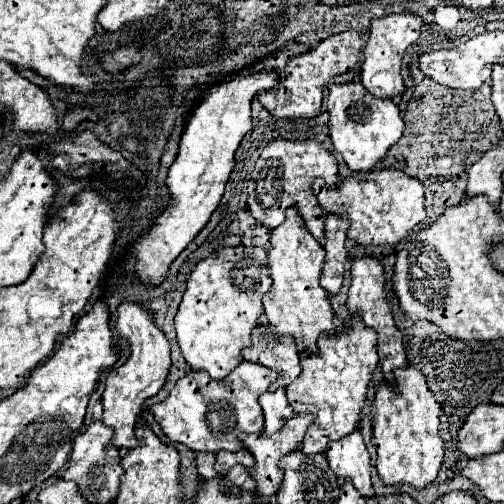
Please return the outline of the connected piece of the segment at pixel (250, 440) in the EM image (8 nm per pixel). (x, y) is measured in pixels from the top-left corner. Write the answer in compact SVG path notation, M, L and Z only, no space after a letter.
M295 414L293 418L285 420L283 428L279 432L275 432L275 436L267 436L267 434L261 434L261 436L239 436L239 440L245 444L245 448L255 456L255 466L249 468L249 474L257 482L257 496L261 498L261 502L269 502L275 496L275 492L279 490L279 484L283 480L283 472L279 472L279 460L287 452L297 450L297 446L301 444L307 428L311 426L311 420L313 420L311 414Z

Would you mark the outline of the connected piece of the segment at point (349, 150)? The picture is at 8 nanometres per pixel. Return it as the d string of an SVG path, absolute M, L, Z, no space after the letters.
M331 82L327 110L331 116L327 126L333 146L343 156L345 164L357 172L369 172L403 134L403 118L397 104L391 98L379 100L371 96L359 82L345 84Z

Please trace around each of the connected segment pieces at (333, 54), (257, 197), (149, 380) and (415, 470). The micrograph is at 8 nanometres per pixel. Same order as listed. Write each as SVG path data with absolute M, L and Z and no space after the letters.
M347 30L347 32L341 32L341 34L329 36L323 42L319 42L317 48L313 48L313 50L301 54L301 56L291 58L285 66L285 76L283 76L281 84L273 90L261 92L257 96L257 100L271 114L273 112L281 114L277 110L287 110L285 112L287 118L313 118L321 112L325 84L335 76L347 74L359 62L359 56L361 56L361 38L359 38L357 32Z
M285 138L271 140L265 146L261 158L257 160L253 176L247 184L249 210L251 210L253 218L271 230L283 222L285 210L289 206L295 206L299 212L303 212L307 230L321 242L325 212L321 210L321 206L311 190L311 184L315 178L325 178L329 186L333 186L337 182L337 160L321 142L317 142L317 140L285 140Z
M123 302L119 306L117 314L119 314L119 318L117 318L119 334L117 336L121 336L129 342L131 356L121 368L111 370L107 376L105 392L101 396L103 424L113 428L113 432L115 432L111 446L131 450L137 446L135 426L137 426L137 416L141 412L141 406L147 398L155 396L163 388L169 368L171 368L171 352L169 352L169 342L167 342L165 334L155 326L153 316L145 308L141 308L139 304Z
M405 366L397 370L397 386L391 388L387 382L379 382L375 390L375 400L371 404L373 414L373 444L377 446L377 472L385 484L409 484L415 488L425 488L435 482L439 466L443 462L443 440L439 436L439 414L441 406L433 392L425 384L425 376L413 368Z

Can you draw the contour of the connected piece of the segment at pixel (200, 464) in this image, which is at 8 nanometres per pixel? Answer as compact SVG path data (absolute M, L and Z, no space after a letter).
M199 452L197 454L197 470L199 470L201 478L217 476L213 464L215 464L215 454L213 452Z

